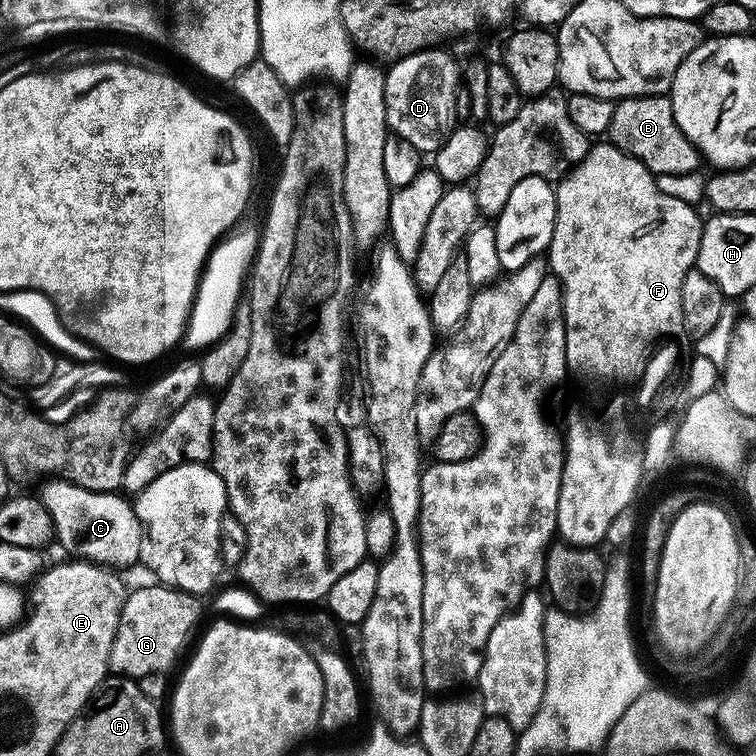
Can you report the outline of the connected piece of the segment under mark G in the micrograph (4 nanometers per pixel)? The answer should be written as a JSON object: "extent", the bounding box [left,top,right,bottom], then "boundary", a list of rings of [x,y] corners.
{"extent":[108,582,200,678],"boundary":[[[151,582],[145,588],[136,588],[127,593],[122,606],[122,614],[118,622],[118,630],[114,634],[114,642],[110,650],[108,667],[113,673],[122,676],[139,678],[155,672],[167,673],[168,667],[180,656],[192,627],[200,620],[200,603],[197,597],[188,592],[180,592],[176,588],[166,588],[159,582]]]}

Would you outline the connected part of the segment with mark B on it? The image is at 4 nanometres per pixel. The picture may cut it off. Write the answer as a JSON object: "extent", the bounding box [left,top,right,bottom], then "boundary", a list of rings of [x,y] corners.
{"extent":[606,96,702,176],"boundary":[[[626,96],[615,101],[614,118],[606,136],[617,148],[622,149],[647,166],[656,176],[685,175],[696,172],[702,164],[700,151],[682,134],[674,118],[671,99],[663,96]]]}

